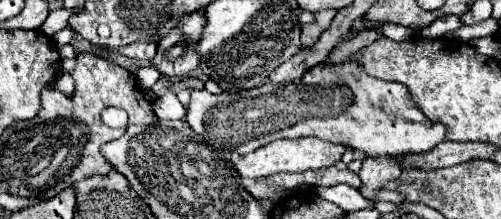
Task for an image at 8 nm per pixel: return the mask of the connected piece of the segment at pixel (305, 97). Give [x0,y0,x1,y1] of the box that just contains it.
[185,61,447,155]

